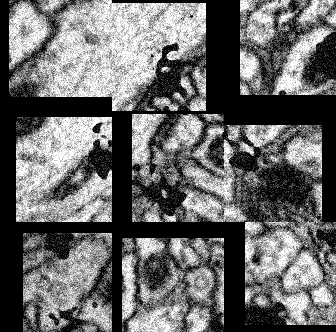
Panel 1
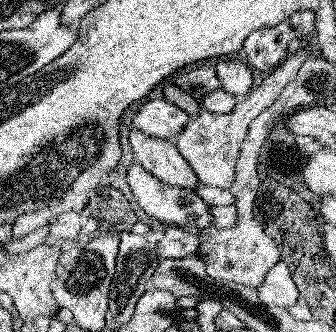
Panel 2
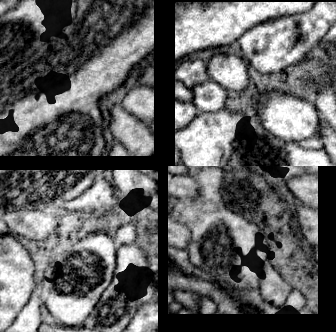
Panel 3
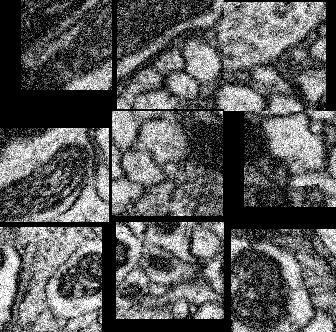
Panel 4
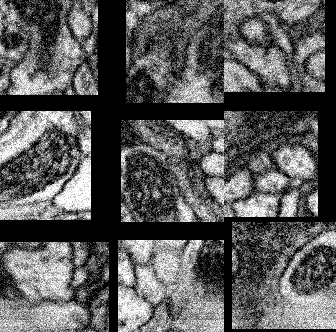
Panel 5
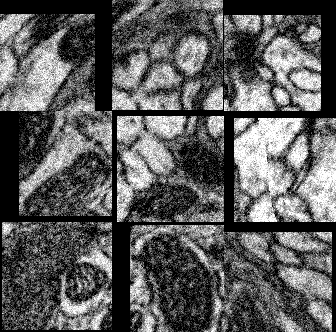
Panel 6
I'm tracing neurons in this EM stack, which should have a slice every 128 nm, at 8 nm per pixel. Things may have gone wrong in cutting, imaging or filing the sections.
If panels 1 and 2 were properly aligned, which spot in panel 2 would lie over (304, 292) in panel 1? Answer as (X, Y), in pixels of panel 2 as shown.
(271, 297)

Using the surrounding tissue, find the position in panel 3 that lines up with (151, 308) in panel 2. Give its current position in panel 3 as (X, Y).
(152, 314)

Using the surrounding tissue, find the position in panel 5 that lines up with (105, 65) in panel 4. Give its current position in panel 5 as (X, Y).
(217, 79)

